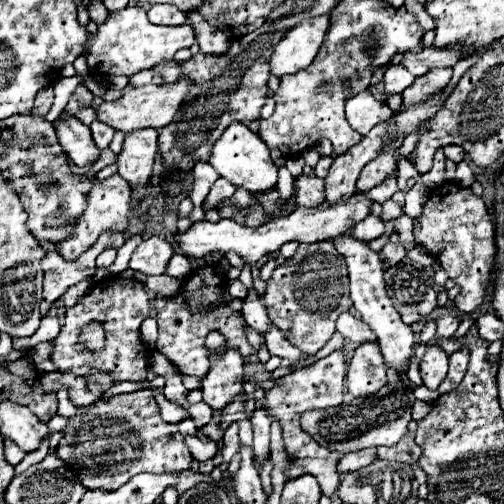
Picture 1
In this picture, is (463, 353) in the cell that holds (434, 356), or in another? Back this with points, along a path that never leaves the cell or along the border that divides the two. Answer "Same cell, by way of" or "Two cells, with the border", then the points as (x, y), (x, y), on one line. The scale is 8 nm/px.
Two cells, with the border (437, 389), (441, 385), (441, 382), (445, 379), (445, 376), (448, 372), (448, 355)

